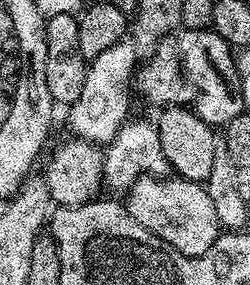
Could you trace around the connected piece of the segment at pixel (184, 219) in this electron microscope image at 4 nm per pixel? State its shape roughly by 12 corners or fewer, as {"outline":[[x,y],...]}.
{"outline":[[143,175],[124,204],[185,257],[220,235],[205,184]]}

